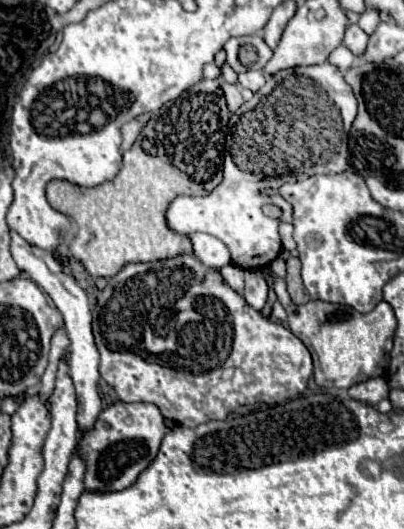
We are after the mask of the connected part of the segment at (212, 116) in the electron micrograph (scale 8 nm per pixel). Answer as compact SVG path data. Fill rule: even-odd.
M202 79L184 95L180 95L180 99L166 103L158 113L154 113L132 149L124 151L122 169L114 181L102 183L94 189L78 187L68 181L48 183L46 195L52 209L68 215L78 227L74 237L70 239L70 253L84 265L84 269L92 277L110 279L112 275L120 273L122 267L128 263L162 261L192 251L192 243L186 235L178 235L168 229L166 209L178 195L200 195L202 191L206 191L208 195L222 181L224 137L228 129L228 117L222 117L222 109L226 109L226 101L220 83L216 79Z

